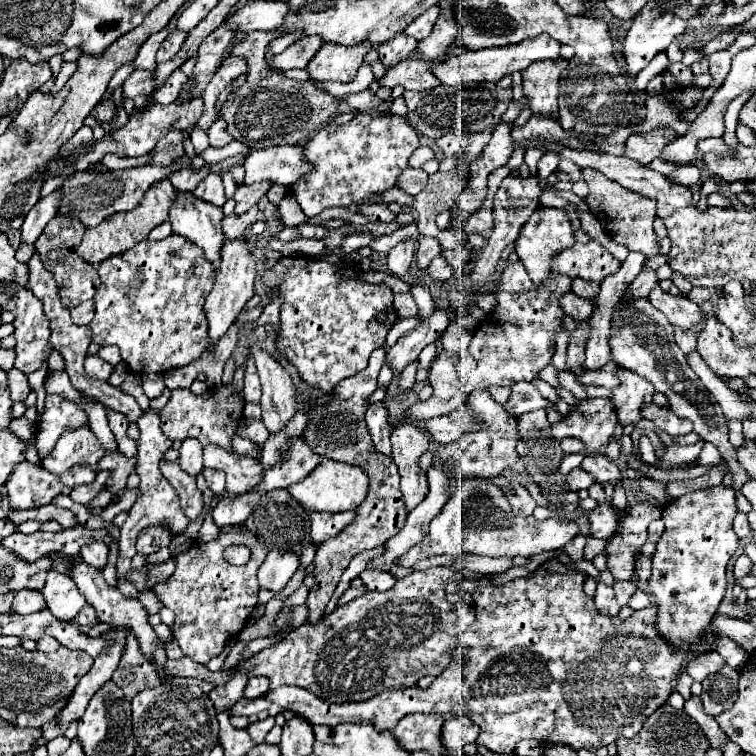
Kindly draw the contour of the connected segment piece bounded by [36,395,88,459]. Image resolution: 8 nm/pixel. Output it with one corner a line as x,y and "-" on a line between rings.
46,395
42,421
36,433
38,457
46,459
62,433
80,429
84,425
88,425
88,415
78,403
68,401
62,395

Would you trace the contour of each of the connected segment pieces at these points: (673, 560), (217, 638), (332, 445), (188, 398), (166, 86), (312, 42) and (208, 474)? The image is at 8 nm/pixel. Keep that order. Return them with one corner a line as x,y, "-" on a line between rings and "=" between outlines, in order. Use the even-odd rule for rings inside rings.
710,487
686,493
664,507
662,521
666,529
652,557
652,577
648,581
658,603
658,631
682,647
690,639
702,635
726,591
726,565
740,545
732,529
732,519
738,513
732,487
=
232,531
222,533
216,541
210,543
194,541
194,545
186,553
174,557
174,575
164,583
154,585
154,593
164,607
176,613
172,633
184,655
192,657
196,663
206,665
212,657
222,653
228,639
244,629
252,609
258,605
260,585
256,579
256,571
264,563
266,553
268,549
250,531
-
232,543
244,543
246,547
250,547
252,557
246,565
236,567
224,561
222,553
=
380,348
374,351
374,355
370,355
370,363
364,371
360,371
354,377
344,379
342,383
338,383
330,395
330,401
326,403
316,403
316,405
308,405
308,425
302,431
302,439
304,443
320,453
320,457
332,459
332,461
344,461
350,465
358,465
366,471
366,475
370,477
370,491
368,497
360,503
354,521
344,527
336,537
328,539
326,543
320,545
316,559
314,559
314,591
308,593
308,601
306,607
310,609
310,617
308,621
318,621
324,613
326,603
330,601
344,569
348,567
348,563
352,561
354,555
366,551
366,549
374,549
378,545
382,545
386,539
390,539
392,535
396,535
408,517
406,511
406,503
402,499
400,493
400,475
398,475
398,467
392,461
392,457
388,455
380,455
374,449
374,443
370,441
370,431
366,427
364,421
364,413
368,409
368,397
376,391
378,387
378,375
385,363
386,351
=
240,365
232,377
232,383
220,385
220,387
210,387
204,395
194,395
190,389
172,391
168,405
160,411
164,435
168,435
172,441
176,441
176,439
184,441
184,439
192,437
192,439
198,439
204,447
216,445
216,447
222,447
222,449
234,453
232,437
238,431
242,411
244,411
244,395
242,395
244,371
246,371
246,365
=
176,69
176,71
172,71
172,75
154,91
152,99
154,99
156,103
160,103
160,105
170,105
170,103
174,103
174,101
178,99
178,93
180,93
180,89
182,89
184,83
186,83
186,75
184,75
180,69
=
310,35
288,47
284,53
274,55
274,69
288,71
288,69
306,69
310,59
318,53
324,41
318,35
=
204,469
202,475
204,475
208,487
214,491
214,495
220,497
224,493
224,479
226,479
226,475
222,471
216,471
216,469

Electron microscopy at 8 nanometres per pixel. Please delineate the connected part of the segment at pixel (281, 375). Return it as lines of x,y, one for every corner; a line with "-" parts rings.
250,347
262,383
262,421
270,433
278,433
298,411
294,385
286,369
264,347

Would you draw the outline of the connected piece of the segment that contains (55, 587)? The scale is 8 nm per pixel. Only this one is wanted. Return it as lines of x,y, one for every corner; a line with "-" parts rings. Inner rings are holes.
50,571
42,595
52,615
66,623
72,623
76,615
82,611
82,607
88,603
86,597
78,591
76,583
70,577
56,571

